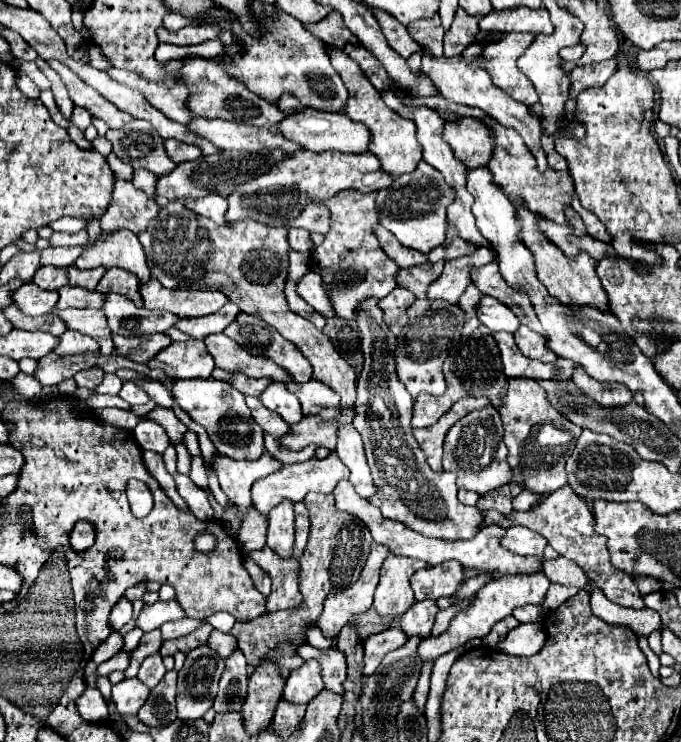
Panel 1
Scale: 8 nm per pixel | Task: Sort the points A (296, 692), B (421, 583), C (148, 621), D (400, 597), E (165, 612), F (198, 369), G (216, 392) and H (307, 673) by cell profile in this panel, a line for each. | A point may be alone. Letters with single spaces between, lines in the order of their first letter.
A H
B
C E
D
F
G

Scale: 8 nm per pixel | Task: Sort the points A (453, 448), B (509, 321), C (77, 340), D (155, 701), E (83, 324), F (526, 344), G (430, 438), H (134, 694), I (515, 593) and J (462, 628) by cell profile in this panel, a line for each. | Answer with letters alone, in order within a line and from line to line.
A
B
C
D
E
F
G
H
I J

